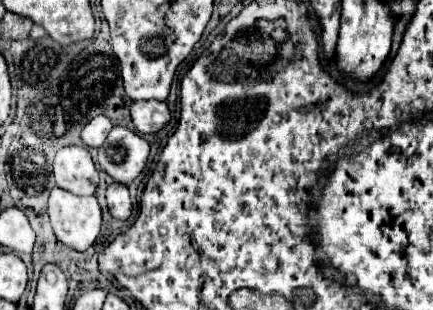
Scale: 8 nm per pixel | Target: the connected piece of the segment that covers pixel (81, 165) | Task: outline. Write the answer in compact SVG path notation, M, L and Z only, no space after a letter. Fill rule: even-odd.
M84 146L60 148L54 156L52 174L54 174L56 186L72 194L88 196L88 194L94 194L98 186L98 170L92 162L90 150Z

